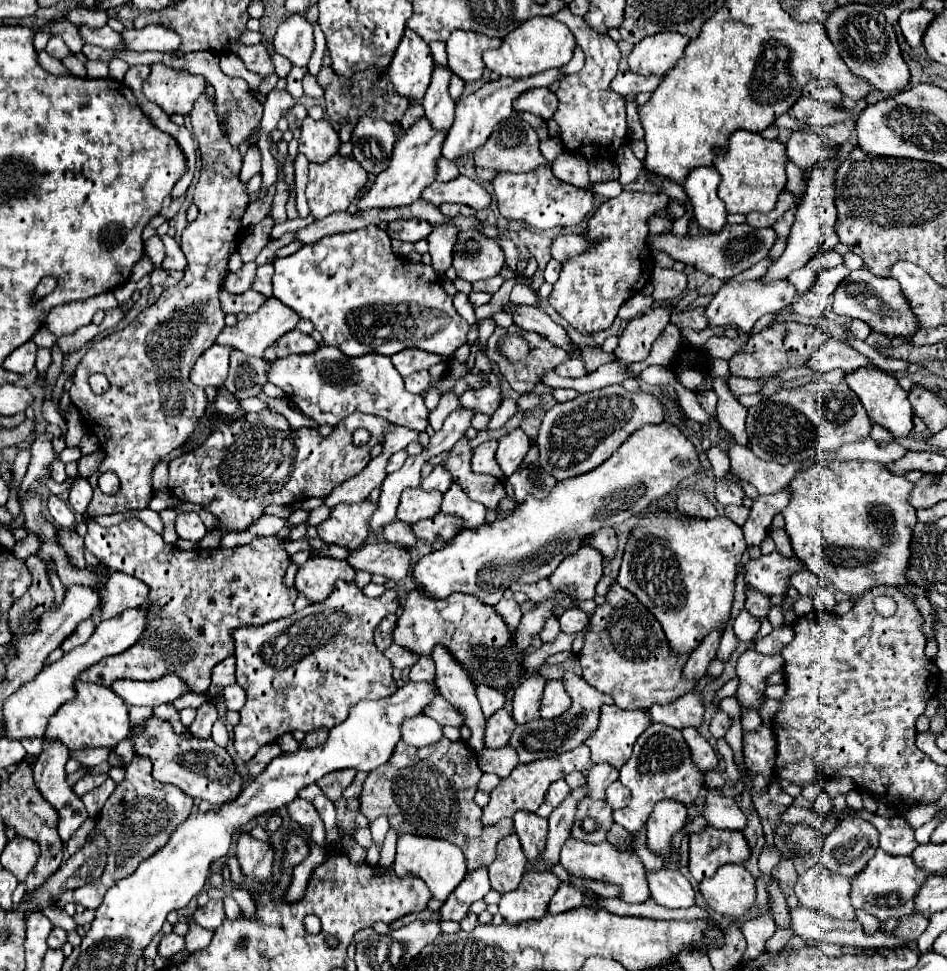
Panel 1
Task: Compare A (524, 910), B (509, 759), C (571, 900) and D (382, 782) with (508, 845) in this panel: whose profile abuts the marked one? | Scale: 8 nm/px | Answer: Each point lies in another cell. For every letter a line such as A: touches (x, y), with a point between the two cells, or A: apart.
A: touches (518, 884)
B: apart
C: apart
D: touches (497, 844)

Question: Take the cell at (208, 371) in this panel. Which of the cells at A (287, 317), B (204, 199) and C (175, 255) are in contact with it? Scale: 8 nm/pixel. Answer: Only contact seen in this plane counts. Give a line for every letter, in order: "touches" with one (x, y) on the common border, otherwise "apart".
A: touches (224, 345)
B: touches (194, 363)
C: apart

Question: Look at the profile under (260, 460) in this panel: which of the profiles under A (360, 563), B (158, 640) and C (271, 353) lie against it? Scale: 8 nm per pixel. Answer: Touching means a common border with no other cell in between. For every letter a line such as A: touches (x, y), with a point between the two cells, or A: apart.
A: apart
B: touches (207, 548)
C: apart

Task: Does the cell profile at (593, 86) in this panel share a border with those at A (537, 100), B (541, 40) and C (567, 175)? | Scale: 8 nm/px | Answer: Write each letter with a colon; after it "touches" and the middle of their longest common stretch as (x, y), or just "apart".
A: touches (557, 105)
B: touches (566, 27)
C: touches (576, 154)

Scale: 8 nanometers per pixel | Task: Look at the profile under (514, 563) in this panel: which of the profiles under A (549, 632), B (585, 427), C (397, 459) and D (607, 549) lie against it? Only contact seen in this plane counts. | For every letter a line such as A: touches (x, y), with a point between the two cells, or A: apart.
A: apart
B: touches (613, 453)
C: apart
D: touches (594, 533)

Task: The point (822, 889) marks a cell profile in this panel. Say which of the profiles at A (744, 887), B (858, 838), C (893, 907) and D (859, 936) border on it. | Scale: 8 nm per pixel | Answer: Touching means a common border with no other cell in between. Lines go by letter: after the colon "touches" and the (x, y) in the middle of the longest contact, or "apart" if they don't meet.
A: apart
B: touches (833, 871)
C: touches (849, 895)
D: touches (826, 914)

